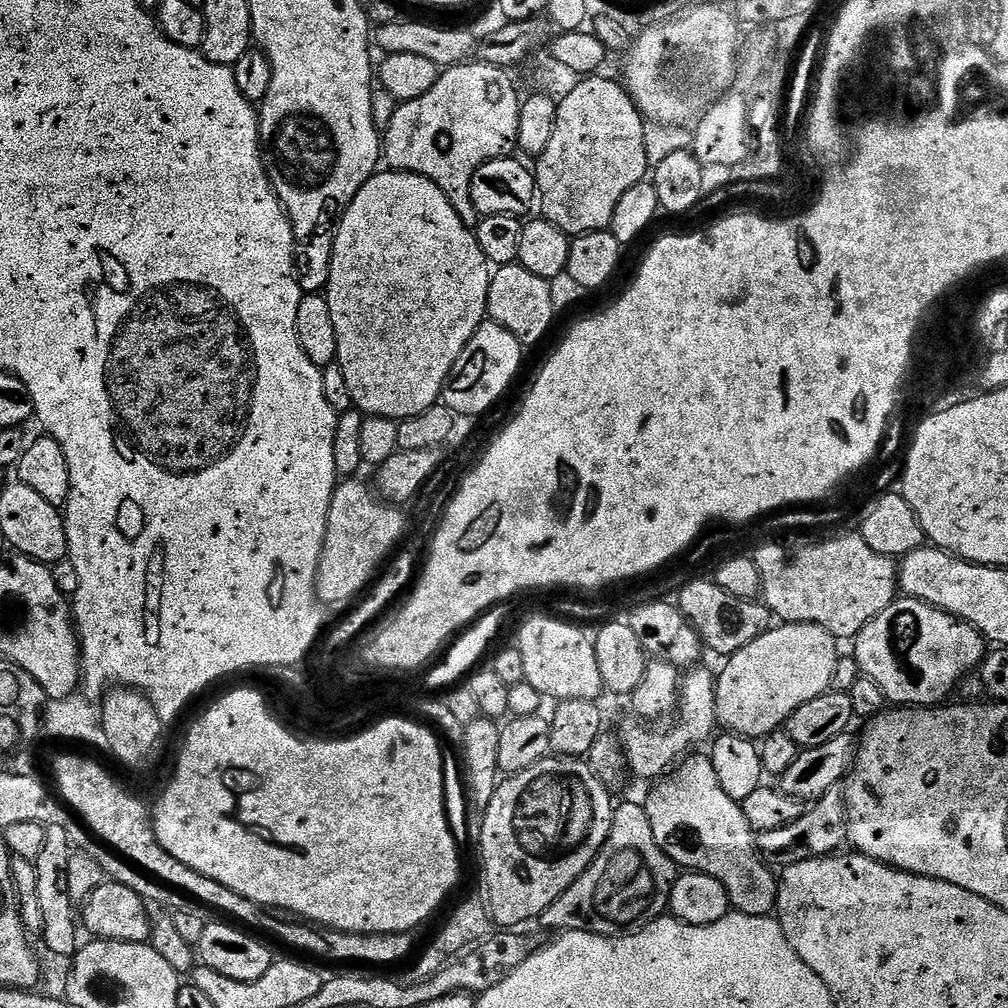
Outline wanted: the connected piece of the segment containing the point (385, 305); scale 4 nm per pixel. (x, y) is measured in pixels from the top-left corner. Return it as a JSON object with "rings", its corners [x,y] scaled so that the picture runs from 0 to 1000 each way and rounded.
{"rings":[[[377,169],[367,176],[363,185],[355,188],[355,192],[337,215],[331,229],[333,235],[329,245],[327,276],[323,293],[327,304],[327,315],[331,318],[331,331],[335,331],[333,360],[339,367],[339,375],[343,375],[343,383],[347,386],[349,400],[362,413],[378,413],[394,419],[419,411],[438,396],[440,380],[444,378],[450,359],[454,359],[458,347],[462,347],[466,335],[470,335],[474,323],[480,320],[484,312],[484,289],[488,279],[488,270],[484,258],[478,252],[478,244],[474,244],[471,229],[463,226],[458,216],[454,216],[454,208],[446,204],[446,196],[442,196],[439,188],[431,181],[427,181],[427,177],[410,171],[392,169]]]}

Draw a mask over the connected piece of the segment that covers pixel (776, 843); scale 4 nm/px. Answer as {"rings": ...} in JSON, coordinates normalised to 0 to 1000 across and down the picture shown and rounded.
{"rings":[[[832,781],[822,784],[805,800],[799,801],[798,807],[788,815],[772,823],[753,826],[748,837],[763,854],[771,853],[774,859],[800,855],[804,851],[823,849],[834,844],[841,832],[841,800],[837,797],[837,787]]]}

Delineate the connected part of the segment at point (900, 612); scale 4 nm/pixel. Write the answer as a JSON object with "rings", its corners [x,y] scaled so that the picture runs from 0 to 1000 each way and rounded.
{"rings":[[[890,593],[871,613],[867,613],[847,633],[847,650],[854,668],[862,671],[875,685],[878,695],[885,700],[929,700],[948,683],[955,671],[969,666],[978,650],[976,631],[964,619],[923,601],[914,595]]]}

